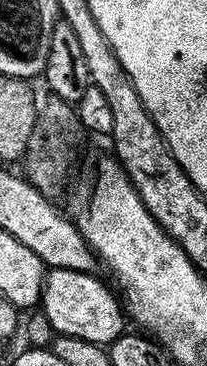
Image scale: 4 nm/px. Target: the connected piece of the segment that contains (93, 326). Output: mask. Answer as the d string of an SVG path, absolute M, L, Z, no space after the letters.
M52 268L46 274L45 287L41 290L40 310L53 326L54 332L59 335L70 335L71 337L84 337L86 341L95 341L106 345L113 343L119 336L126 334L127 315L123 310L123 303L120 298L113 296L113 291L104 283L103 280L97 279L96 274L88 275L79 273L75 269Z

